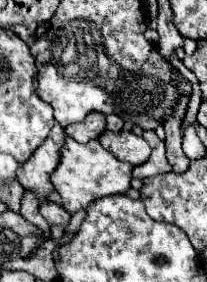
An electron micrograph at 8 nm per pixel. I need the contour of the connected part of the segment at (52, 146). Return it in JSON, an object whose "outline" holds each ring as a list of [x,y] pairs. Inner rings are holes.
{"outline":[[[54,125],[48,139],[16,171],[16,179],[20,181],[20,185],[24,189],[32,189],[40,201],[46,201],[46,193],[54,191],[52,183],[48,181],[48,175],[58,165],[60,159],[58,151],[64,145],[64,137],[66,137],[64,129],[60,129],[60,125]]]}

